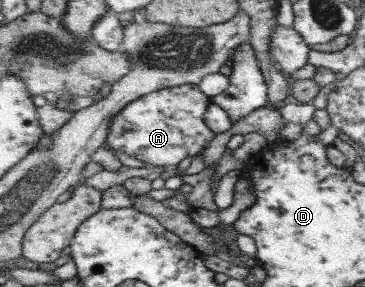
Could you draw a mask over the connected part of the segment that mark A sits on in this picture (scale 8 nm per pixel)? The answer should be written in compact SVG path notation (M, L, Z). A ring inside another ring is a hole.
M198 85L166 88L141 97L126 106L113 119L108 131L108 146L116 152L124 152L153 166L172 167L180 164L184 158L200 155L202 150L216 133L206 122L206 110L213 98L201 92Z

